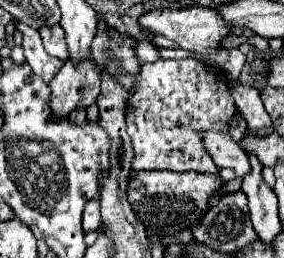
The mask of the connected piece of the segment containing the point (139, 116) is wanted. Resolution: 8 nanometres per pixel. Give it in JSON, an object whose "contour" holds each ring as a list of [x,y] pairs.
{"contour":[[[195,58],[157,60],[153,64],[143,64],[139,88],[137,94],[129,98],[127,112],[127,132],[135,148],[133,170],[193,170],[219,174],[225,181],[236,179],[233,169],[217,169],[201,142],[203,130],[227,132],[233,114],[235,104],[223,70],[209,70],[207,64],[197,62]]]}

